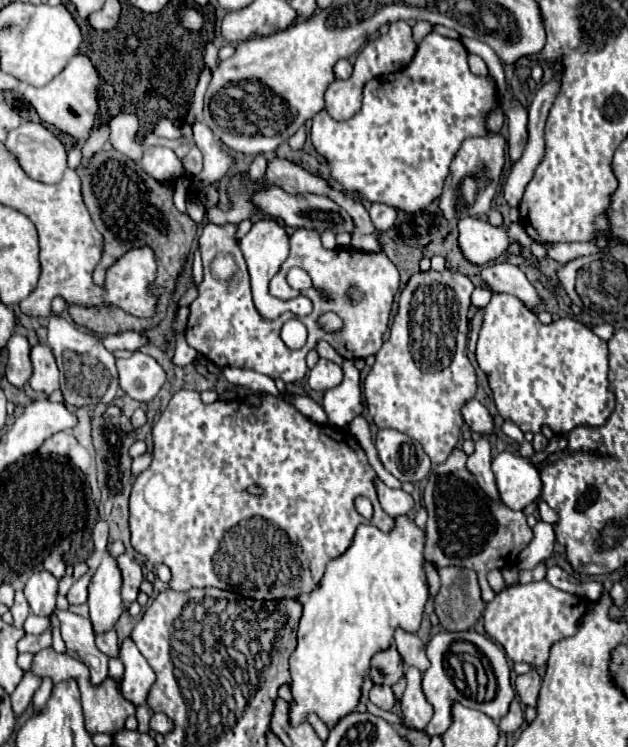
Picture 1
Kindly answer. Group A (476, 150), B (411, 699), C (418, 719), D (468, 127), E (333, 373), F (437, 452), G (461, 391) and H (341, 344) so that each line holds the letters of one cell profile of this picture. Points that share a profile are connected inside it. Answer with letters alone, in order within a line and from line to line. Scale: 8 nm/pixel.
A
B C
D
E
F G
H

